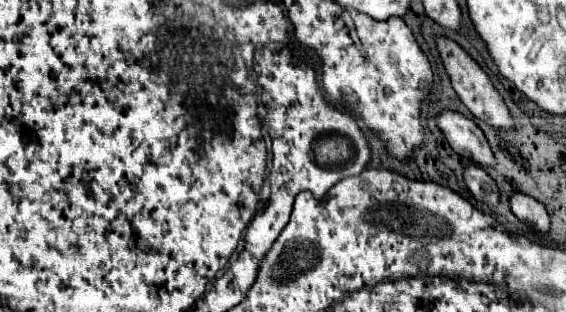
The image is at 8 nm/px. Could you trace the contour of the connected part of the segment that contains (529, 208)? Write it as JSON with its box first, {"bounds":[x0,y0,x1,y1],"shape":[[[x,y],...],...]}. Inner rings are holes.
{"bounds":[510,192,550,232],"shape":[[[520,192],[512,194],[510,196],[510,210],[516,218],[520,218],[524,222],[532,222],[538,230],[546,232],[550,228],[550,216],[548,216],[544,204],[528,194],[520,194]]]}

